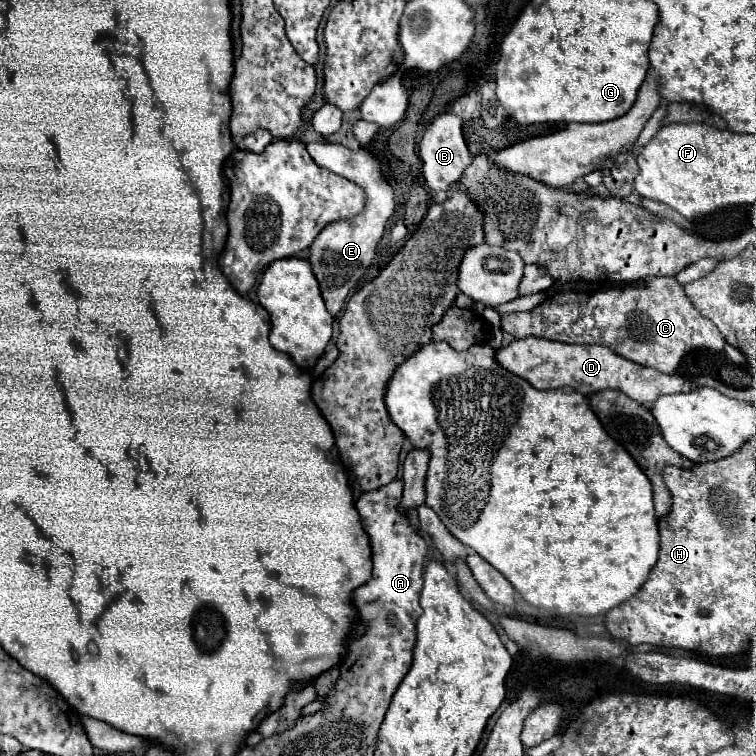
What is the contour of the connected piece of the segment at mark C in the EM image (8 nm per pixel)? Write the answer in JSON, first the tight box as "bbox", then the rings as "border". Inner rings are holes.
{"bbox":[501,277,725,373],"border":[[[653,277],[641,283],[613,287],[597,293],[557,293],[549,299],[545,299],[541,305],[537,305],[531,311],[523,313],[505,313],[501,315],[501,329],[515,339],[525,337],[543,337],[551,341],[561,343],[577,343],[577,345],[603,345],[615,351],[617,355],[643,365],[657,369],[661,373],[675,373],[679,367],[679,361],[685,353],[697,347],[707,347],[713,351],[723,351],[725,339],[715,327],[715,323],[707,317],[703,317],[687,299],[683,287],[675,281],[675,277]]]}

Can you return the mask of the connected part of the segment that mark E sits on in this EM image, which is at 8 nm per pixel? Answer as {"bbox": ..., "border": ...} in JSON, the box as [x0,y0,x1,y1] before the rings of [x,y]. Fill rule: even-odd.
{"bbox":[307,143,395,315],"border":[[[309,143],[307,151],[313,157],[313,161],[317,161],[321,167],[357,183],[365,191],[365,209],[359,215],[329,223],[309,245],[307,259],[313,267],[315,279],[319,281],[319,289],[327,305],[327,311],[331,315],[337,315],[343,309],[349,291],[357,285],[357,281],[365,275],[365,271],[375,259],[377,243],[383,237],[385,225],[395,211],[395,197],[393,197],[393,189],[381,177],[377,159],[369,151],[365,149],[351,151],[343,145],[333,145],[333,143]]]}

